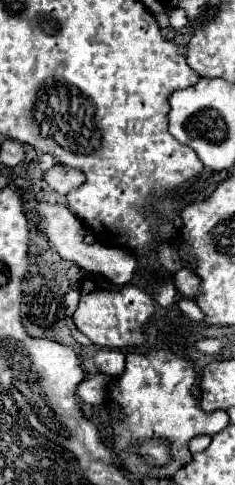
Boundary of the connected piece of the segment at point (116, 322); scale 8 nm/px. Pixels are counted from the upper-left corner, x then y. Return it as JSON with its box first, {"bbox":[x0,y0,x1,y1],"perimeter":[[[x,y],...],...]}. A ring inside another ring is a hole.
{"bbox":[75,275,153,349],"perimeter":[[[87,275],[81,283],[81,299],[75,311],[75,325],[81,333],[85,333],[95,345],[111,347],[111,349],[131,349],[135,345],[145,343],[145,335],[141,327],[153,315],[151,297],[147,291],[139,289],[137,285],[121,285],[115,287],[97,275]]]}

